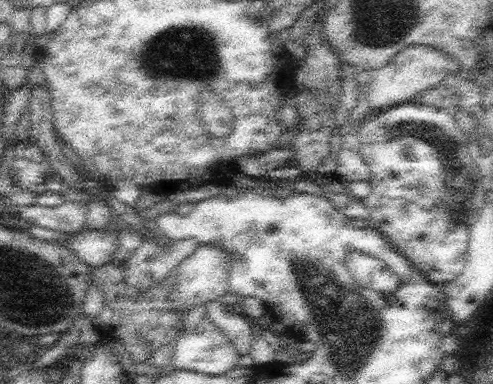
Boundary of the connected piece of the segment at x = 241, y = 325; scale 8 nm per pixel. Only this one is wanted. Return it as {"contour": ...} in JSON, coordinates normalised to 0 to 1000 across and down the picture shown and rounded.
{"contour":[[[440,779],[416,794],[420,826],[436,852],[444,852],[473,898],[481,898],[481,914],[489,924],[509,919],[509,893],[513,893],[513,867],[509,867],[509,831],[497,826],[481,799],[465,805],[456,779]]]}

